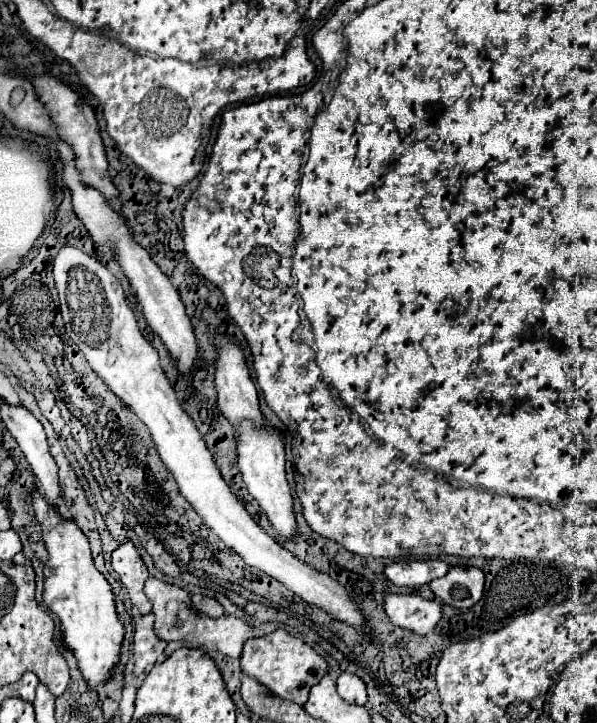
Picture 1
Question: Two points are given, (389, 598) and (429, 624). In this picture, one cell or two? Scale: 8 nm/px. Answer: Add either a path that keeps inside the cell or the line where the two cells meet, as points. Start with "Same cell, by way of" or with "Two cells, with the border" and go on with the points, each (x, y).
Same cell, by way of (405, 622)

